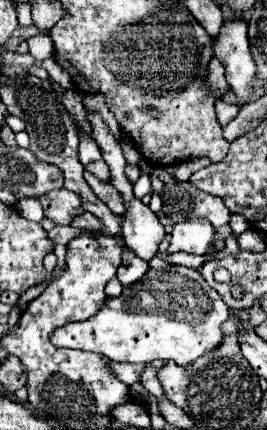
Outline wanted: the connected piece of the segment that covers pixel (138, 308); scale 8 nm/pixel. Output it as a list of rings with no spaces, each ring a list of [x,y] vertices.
[[[176,266],[166,272],[150,268],[138,284],[124,288],[118,298],[108,298],[104,308],[98,314],[94,314],[92,318],[88,318],[84,322],[72,322],[72,324],[66,324],[66,326],[54,330],[50,340],[52,340],[52,344],[56,344],[60,348],[62,346],[64,348],[80,348],[80,350],[104,354],[112,362],[150,364],[152,360],[174,360],[178,366],[186,366],[186,364],[192,364],[196,358],[216,350],[222,344],[222,340],[224,340],[222,324],[226,322],[228,314],[230,314],[230,308],[224,304],[224,300],[218,296],[218,292],[206,284],[206,280],[200,276],[200,272],[196,268]]]

